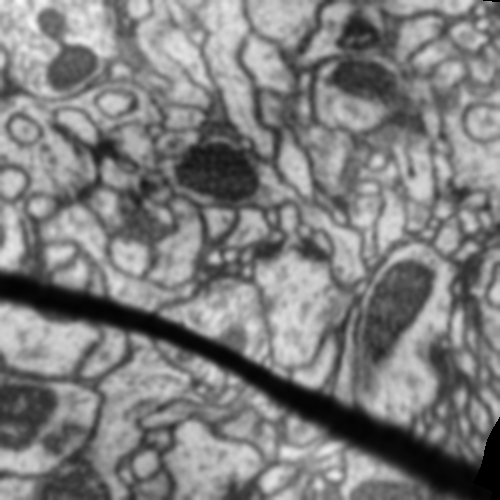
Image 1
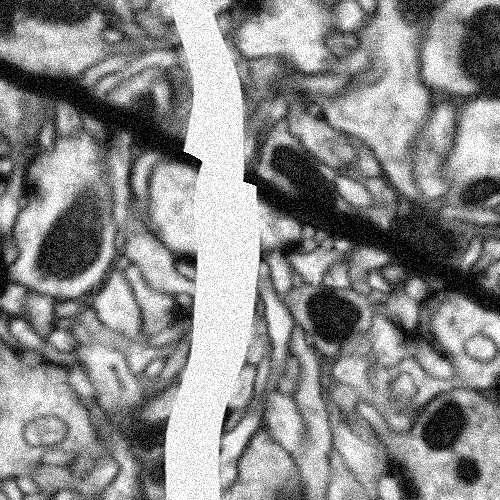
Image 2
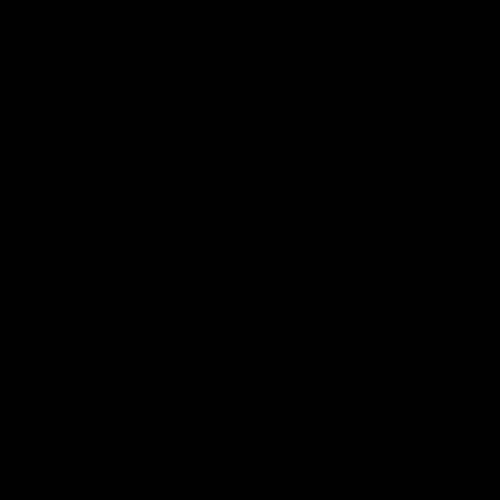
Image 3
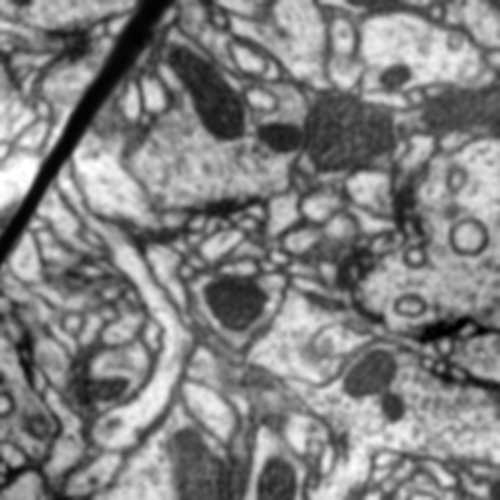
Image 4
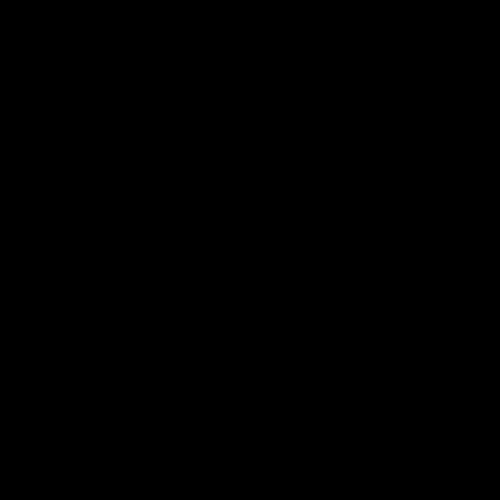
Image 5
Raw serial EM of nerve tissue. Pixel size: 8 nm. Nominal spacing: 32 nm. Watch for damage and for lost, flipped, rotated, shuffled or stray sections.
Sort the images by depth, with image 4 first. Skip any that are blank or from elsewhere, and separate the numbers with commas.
4, 2, 1

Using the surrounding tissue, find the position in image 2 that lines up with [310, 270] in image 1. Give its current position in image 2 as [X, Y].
[189, 244]

